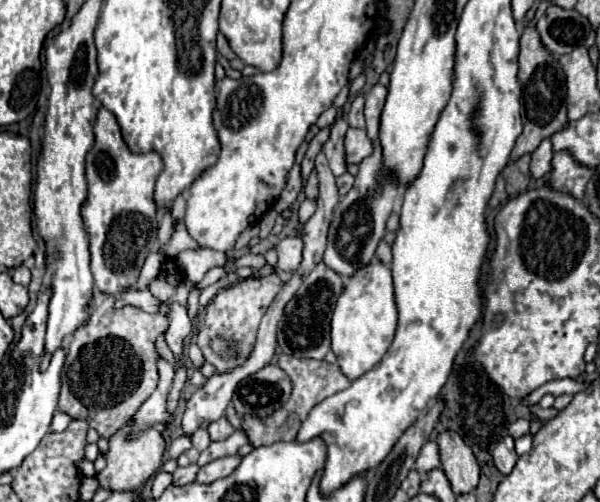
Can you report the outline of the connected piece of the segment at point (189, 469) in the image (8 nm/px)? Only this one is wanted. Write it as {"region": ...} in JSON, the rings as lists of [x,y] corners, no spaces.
{"region":[[[190,464],[190,466],[184,466],[184,468],[178,466],[178,468],[174,470],[174,474],[172,474],[172,476],[174,476],[174,482],[172,482],[172,484],[182,486],[182,484],[190,484],[190,482],[194,482],[198,470],[200,470],[198,464]]]}

